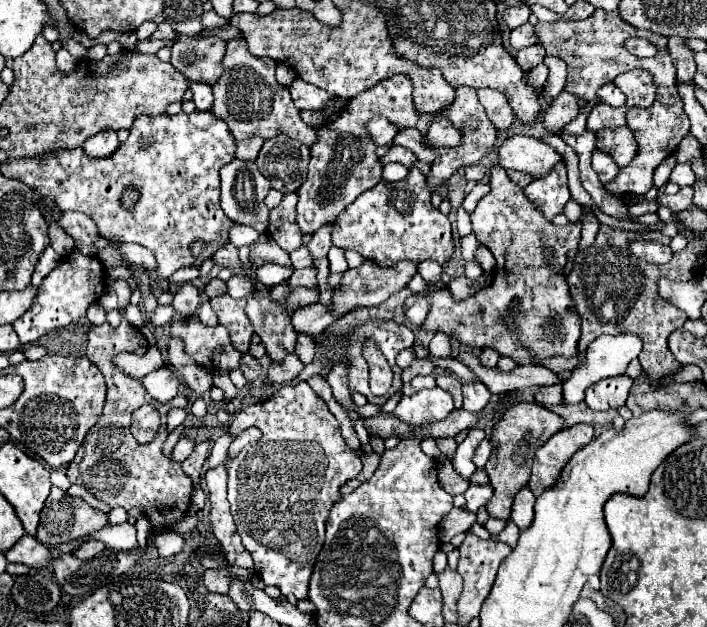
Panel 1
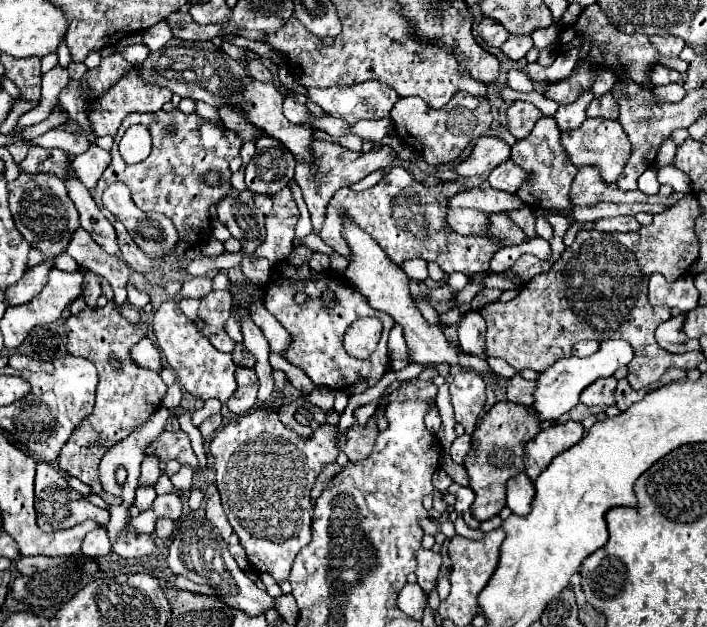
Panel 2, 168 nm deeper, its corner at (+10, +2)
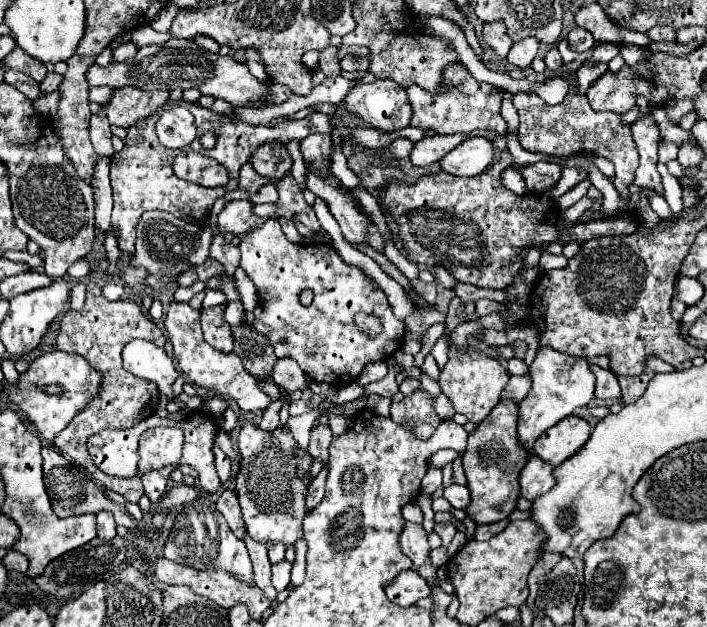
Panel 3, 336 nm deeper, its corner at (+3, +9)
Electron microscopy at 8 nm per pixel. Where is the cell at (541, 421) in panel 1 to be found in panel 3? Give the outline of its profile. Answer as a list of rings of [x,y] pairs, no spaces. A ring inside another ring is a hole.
[[[503,399],[467,437],[467,449],[463,453],[463,469],[467,475],[467,487],[471,491],[471,503],[465,509],[477,525],[489,525],[509,517],[519,499],[519,473],[529,455],[517,441],[517,403]]]

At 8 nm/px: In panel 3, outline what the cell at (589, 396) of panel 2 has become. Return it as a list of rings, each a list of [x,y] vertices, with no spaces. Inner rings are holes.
[[[591,365],[589,367],[593,371],[593,375],[597,377],[595,383],[595,397],[597,399],[621,399],[621,389],[617,383],[617,375],[611,369],[603,369],[599,365]]]

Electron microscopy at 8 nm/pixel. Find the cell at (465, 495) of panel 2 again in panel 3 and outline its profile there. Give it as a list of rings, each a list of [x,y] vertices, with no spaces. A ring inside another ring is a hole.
[[[449,485],[443,489],[443,497],[451,503],[451,507],[455,509],[465,509],[471,501],[469,497],[469,489],[463,485]]]

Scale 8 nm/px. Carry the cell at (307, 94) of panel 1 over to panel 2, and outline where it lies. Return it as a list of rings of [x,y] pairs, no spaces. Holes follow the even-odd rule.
[[[362,82],[354,86],[334,86],[334,88],[308,88],[306,96],[310,102],[318,104],[324,112],[344,118],[346,122],[356,122],[362,118],[382,118],[388,116],[398,94],[382,82]]]

